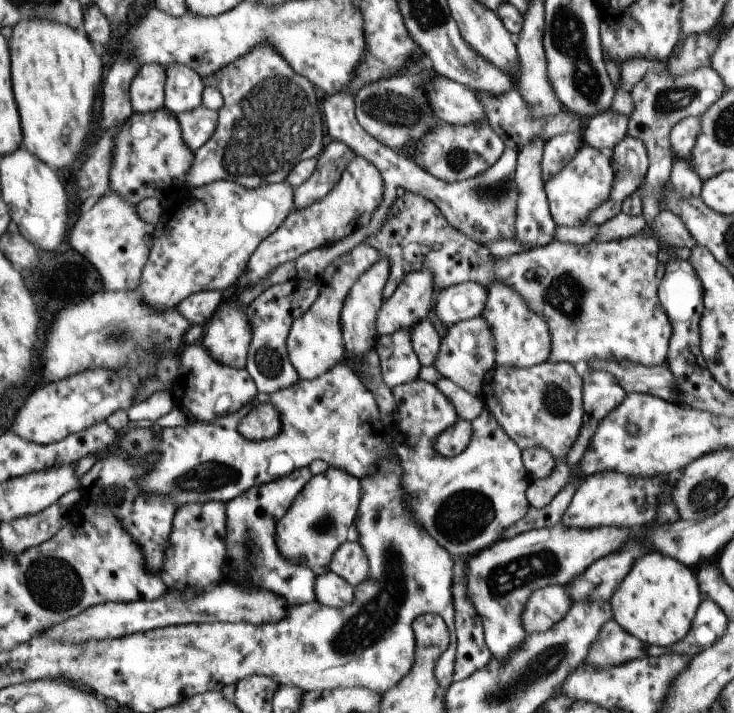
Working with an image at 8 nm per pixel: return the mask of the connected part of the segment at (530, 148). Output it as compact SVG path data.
M537 138L537 140L531 140L527 146L521 146L516 152L514 182L515 190L517 190L517 210L515 210L515 236L513 236L513 239L531 249L553 241L553 232L557 227L548 209L540 175L543 145L544 141Z

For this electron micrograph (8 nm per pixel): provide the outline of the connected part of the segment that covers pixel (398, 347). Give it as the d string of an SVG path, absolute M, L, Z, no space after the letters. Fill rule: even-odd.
M411 329L397 330L380 336L374 345L379 358L381 380L387 388L417 379L418 372L422 368L411 348L409 332Z

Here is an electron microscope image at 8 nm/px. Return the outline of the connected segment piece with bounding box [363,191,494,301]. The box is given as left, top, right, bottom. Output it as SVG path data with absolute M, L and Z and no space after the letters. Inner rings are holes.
M405 191L401 194L401 197L396 197L395 205L390 206L389 209L390 214L385 218L384 225L375 234L369 234L363 240L363 243L371 246L373 250L377 250L377 254L383 256L389 262L389 276L381 294L383 301L393 294L393 291L406 274L418 270L429 270L431 280L433 280L433 288L439 288L439 290L462 282L476 282L483 288L487 288L492 283L493 270L491 270L491 266L493 266L494 258L491 256L491 252L483 245L473 242L471 238L449 226L434 202L429 202L429 199Z

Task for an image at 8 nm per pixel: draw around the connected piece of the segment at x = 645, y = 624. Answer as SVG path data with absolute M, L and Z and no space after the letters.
M647 552L633 562L610 596L612 619L646 645L668 647L681 640L691 626L702 596L694 571L660 552Z

